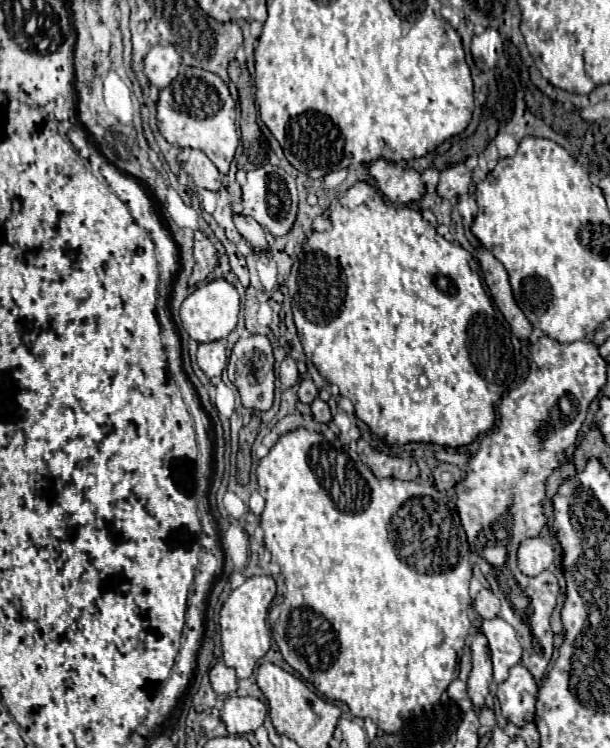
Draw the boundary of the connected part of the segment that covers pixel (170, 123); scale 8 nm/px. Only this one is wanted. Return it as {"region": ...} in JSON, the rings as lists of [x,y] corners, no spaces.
{"region":[[[181,67],[171,85],[159,93],[157,127],[171,145],[203,151],[227,175],[239,137],[235,129],[235,101],[219,75],[199,67]]]}

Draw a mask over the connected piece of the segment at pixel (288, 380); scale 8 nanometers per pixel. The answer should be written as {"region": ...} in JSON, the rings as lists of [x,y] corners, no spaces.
{"region":[[[287,357],[281,367],[279,367],[279,381],[283,387],[293,387],[299,381],[299,371],[297,371],[297,363],[295,359]]]}

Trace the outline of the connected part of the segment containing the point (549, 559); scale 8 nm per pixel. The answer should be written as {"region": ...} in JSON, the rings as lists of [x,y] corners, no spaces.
{"region":[[[531,537],[519,545],[517,557],[519,557],[519,569],[525,575],[535,577],[553,565],[555,551],[553,545],[547,543],[543,537]]]}

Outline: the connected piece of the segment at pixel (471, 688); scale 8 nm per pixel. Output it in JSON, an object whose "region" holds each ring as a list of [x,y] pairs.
{"region":[[[483,633],[471,637],[471,655],[473,655],[473,669],[467,679],[467,691],[473,701],[475,711],[479,713],[485,707],[485,697],[489,693],[489,685],[493,681],[491,675],[491,651],[487,649],[487,639]]]}

